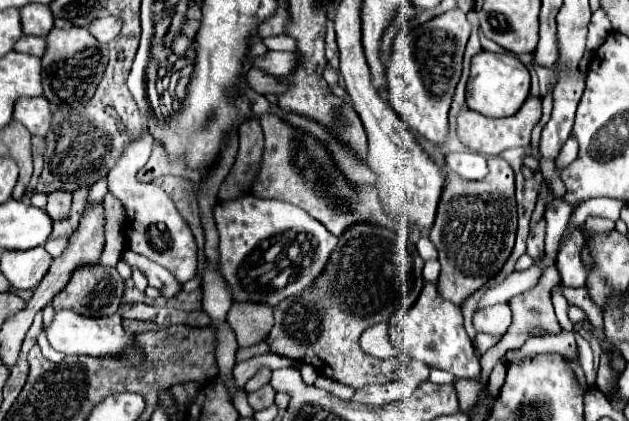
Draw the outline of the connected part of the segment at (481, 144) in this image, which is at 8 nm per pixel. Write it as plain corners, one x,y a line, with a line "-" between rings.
528,97
524,101
524,105
516,111
516,115
510,117
486,117
478,111
472,109
462,109
456,117
458,127
458,139
470,149
470,151
478,151
478,153
486,153
486,155
498,155
502,153
502,149
510,149
510,147
528,147
530,145
530,133
534,129
534,121
538,123
542,115
542,99
540,97

